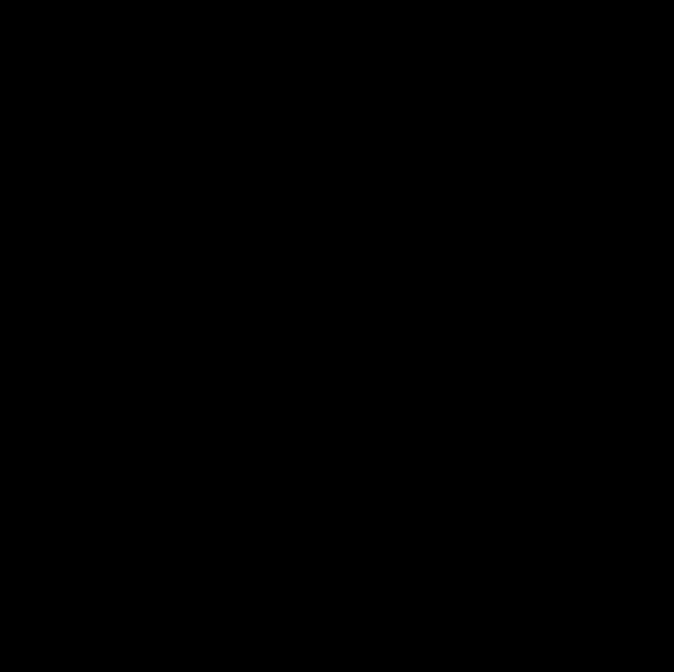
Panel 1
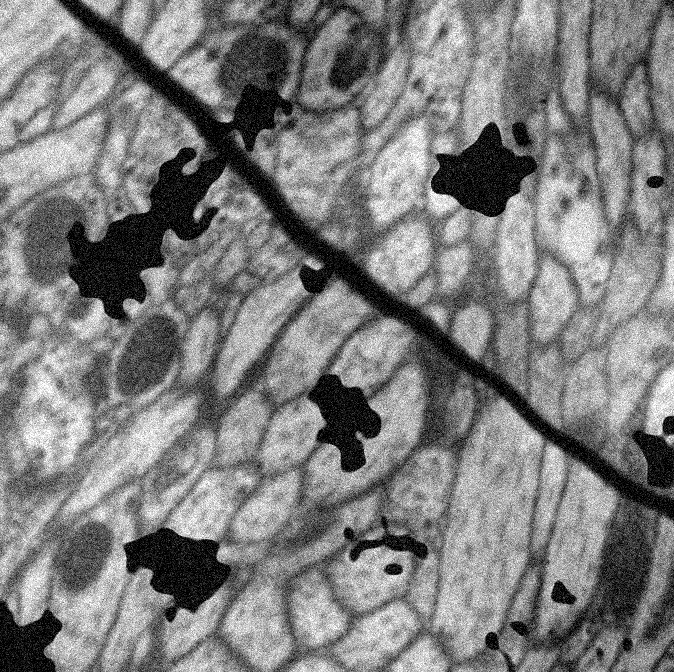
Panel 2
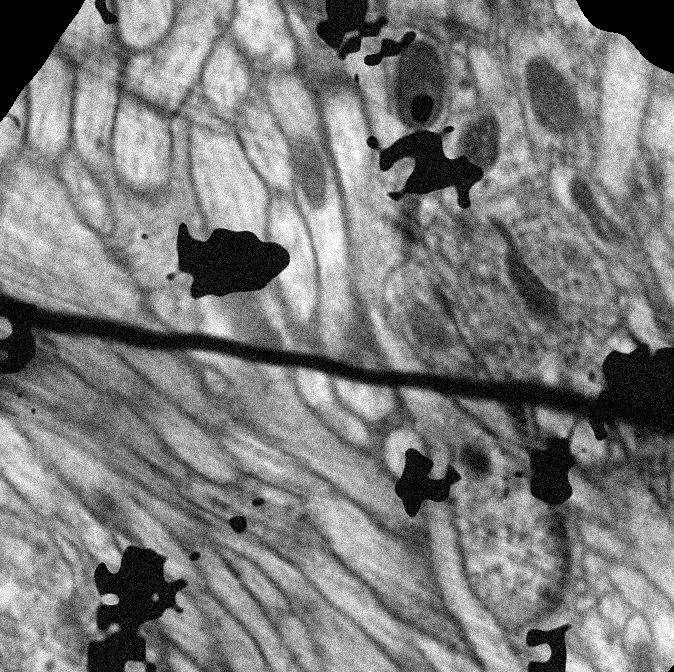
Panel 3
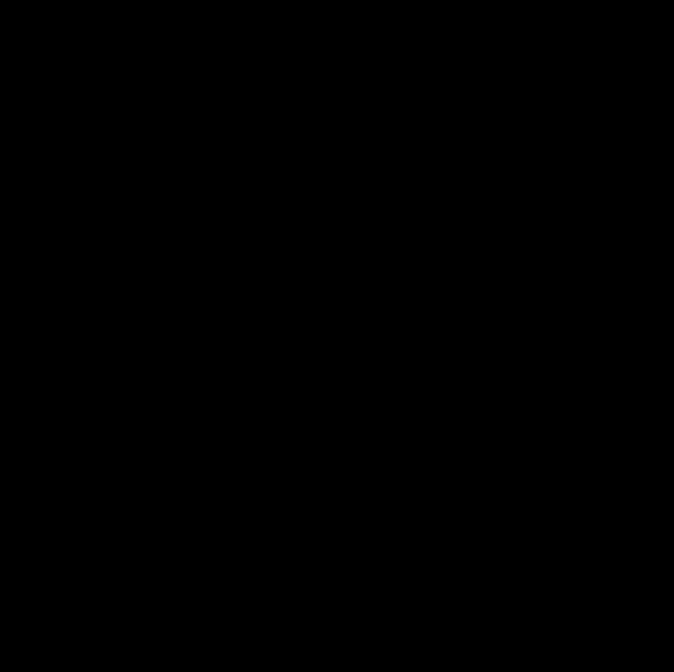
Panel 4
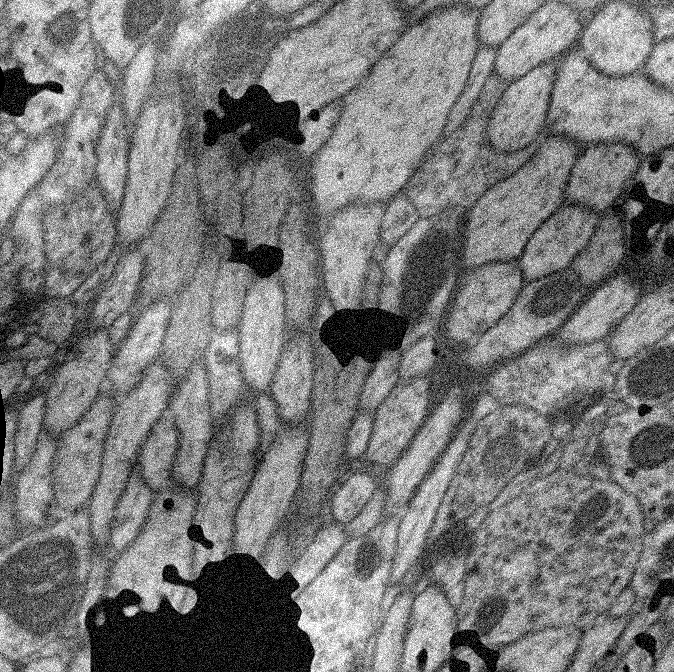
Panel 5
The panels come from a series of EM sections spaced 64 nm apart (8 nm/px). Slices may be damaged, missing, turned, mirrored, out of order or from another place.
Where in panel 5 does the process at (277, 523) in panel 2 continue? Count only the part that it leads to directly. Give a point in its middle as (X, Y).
(598, 176)

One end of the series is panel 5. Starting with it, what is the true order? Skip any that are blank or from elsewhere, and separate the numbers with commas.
5, 3, 2

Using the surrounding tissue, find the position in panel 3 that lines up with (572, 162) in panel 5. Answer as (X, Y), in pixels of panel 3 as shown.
(204, 95)

